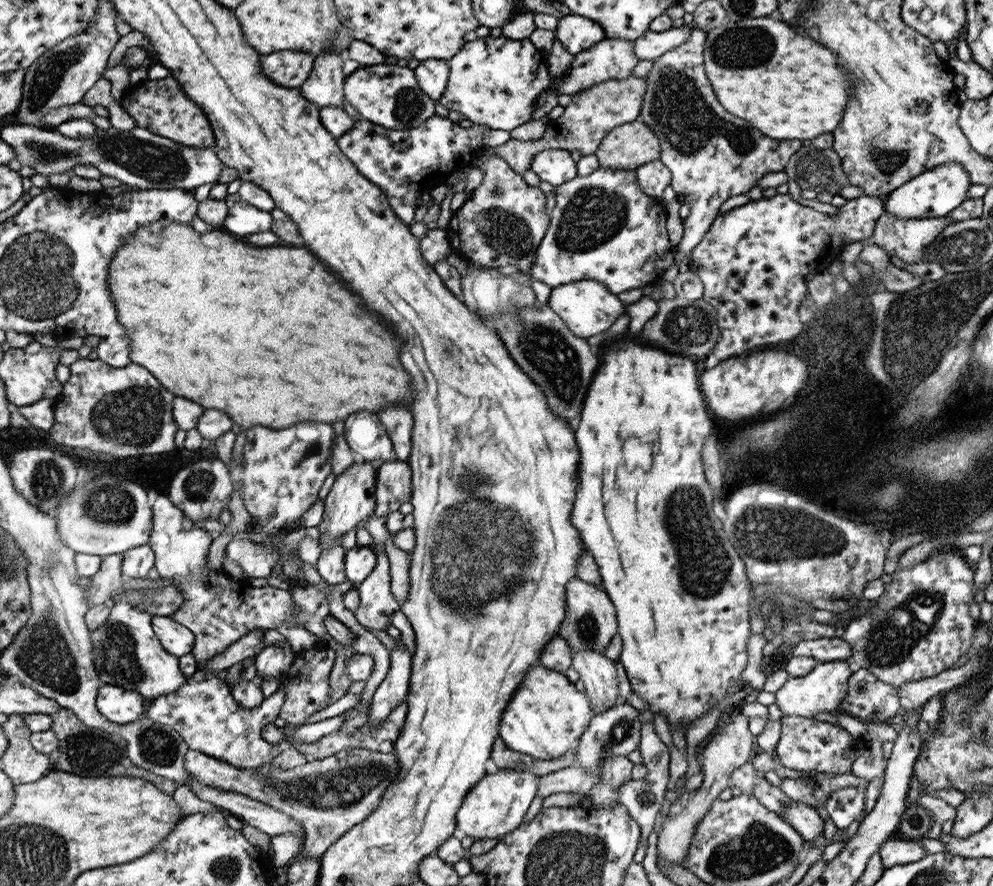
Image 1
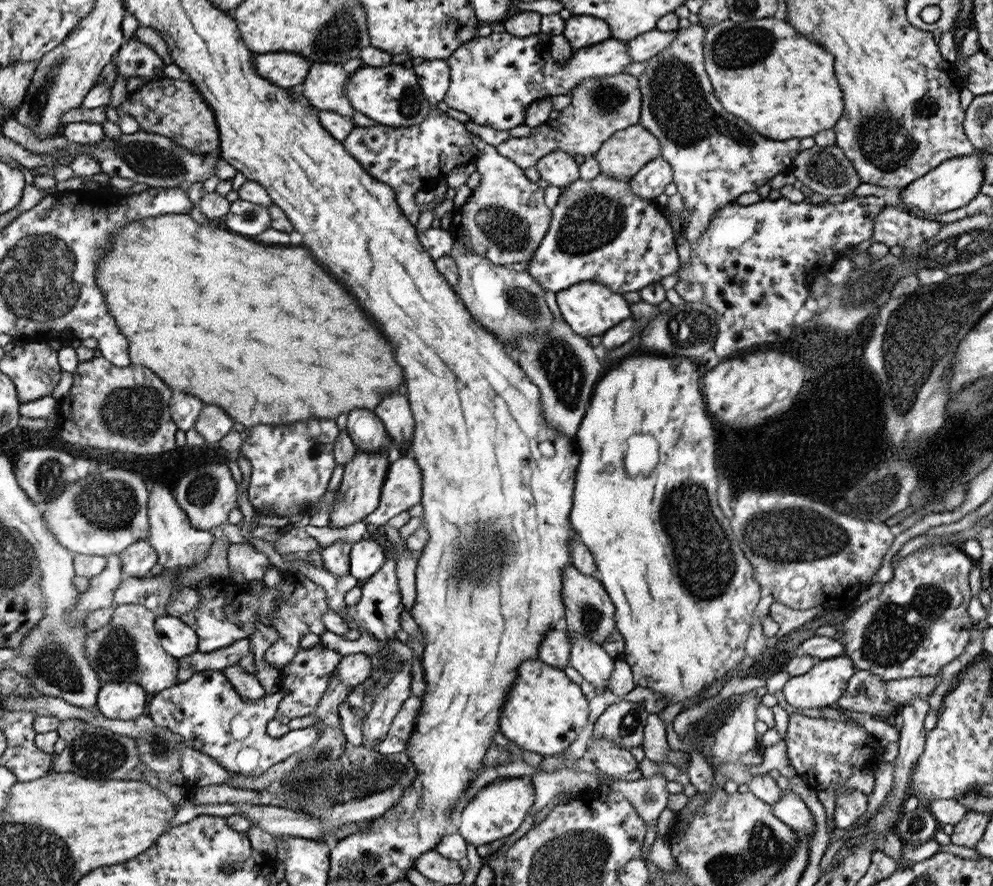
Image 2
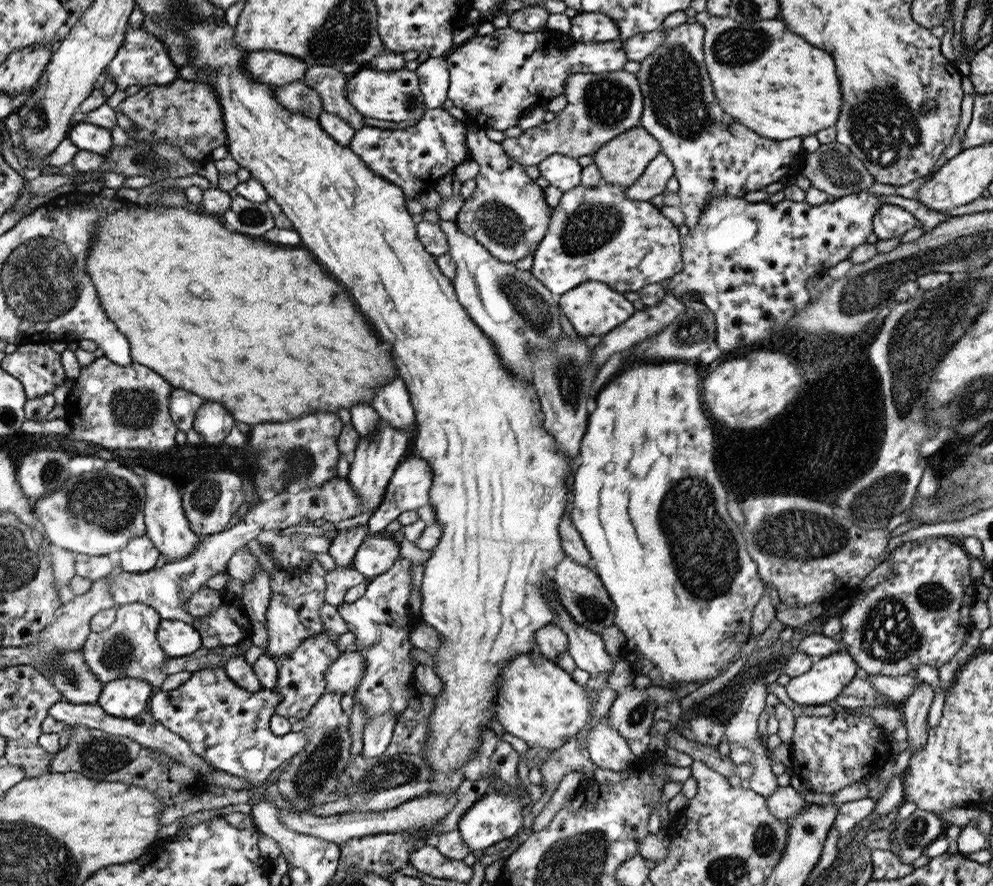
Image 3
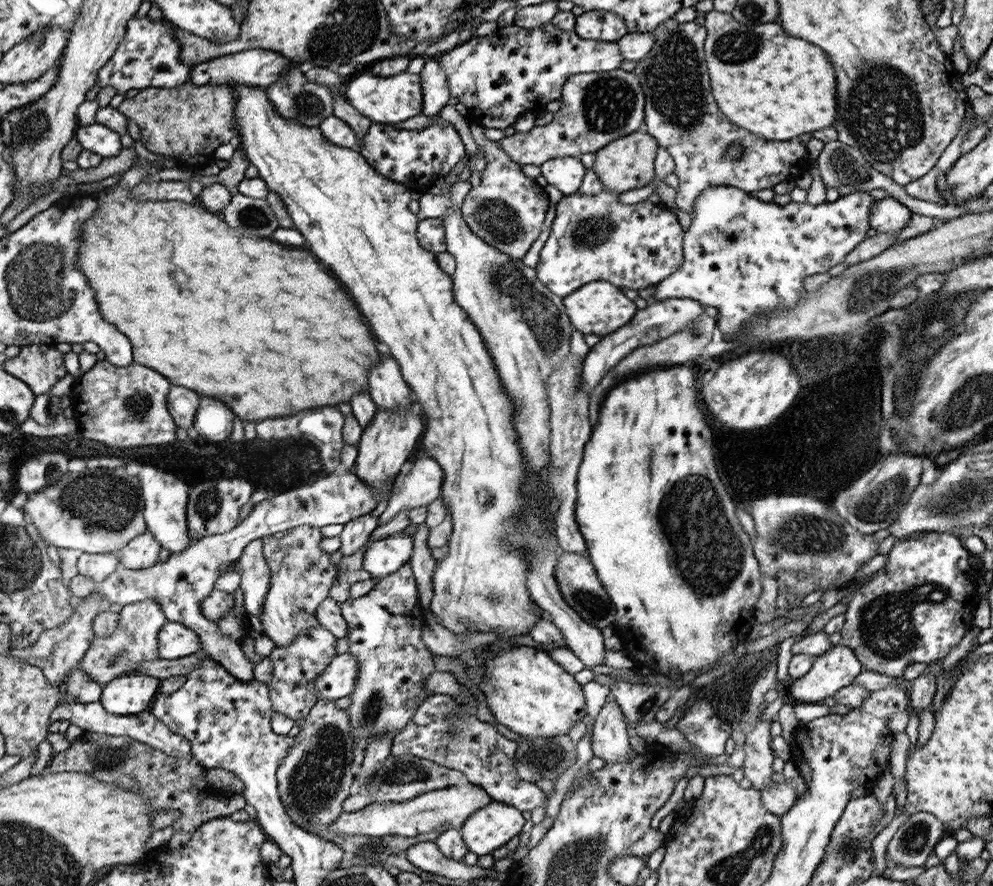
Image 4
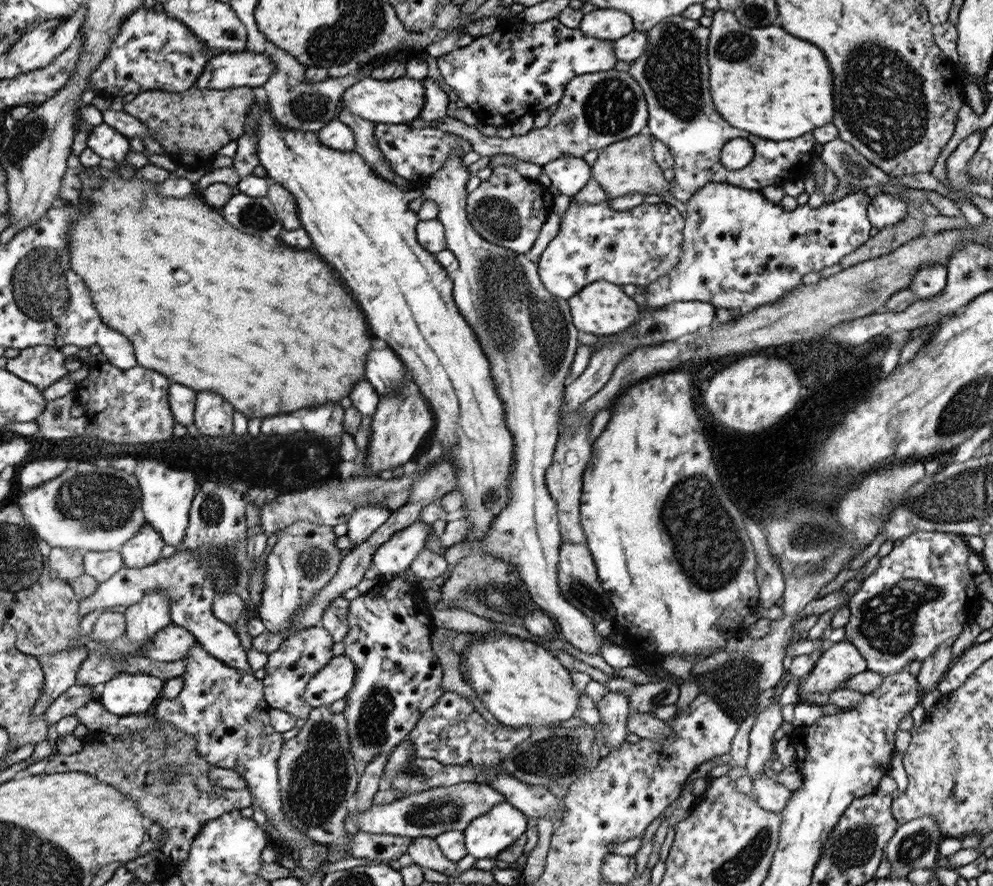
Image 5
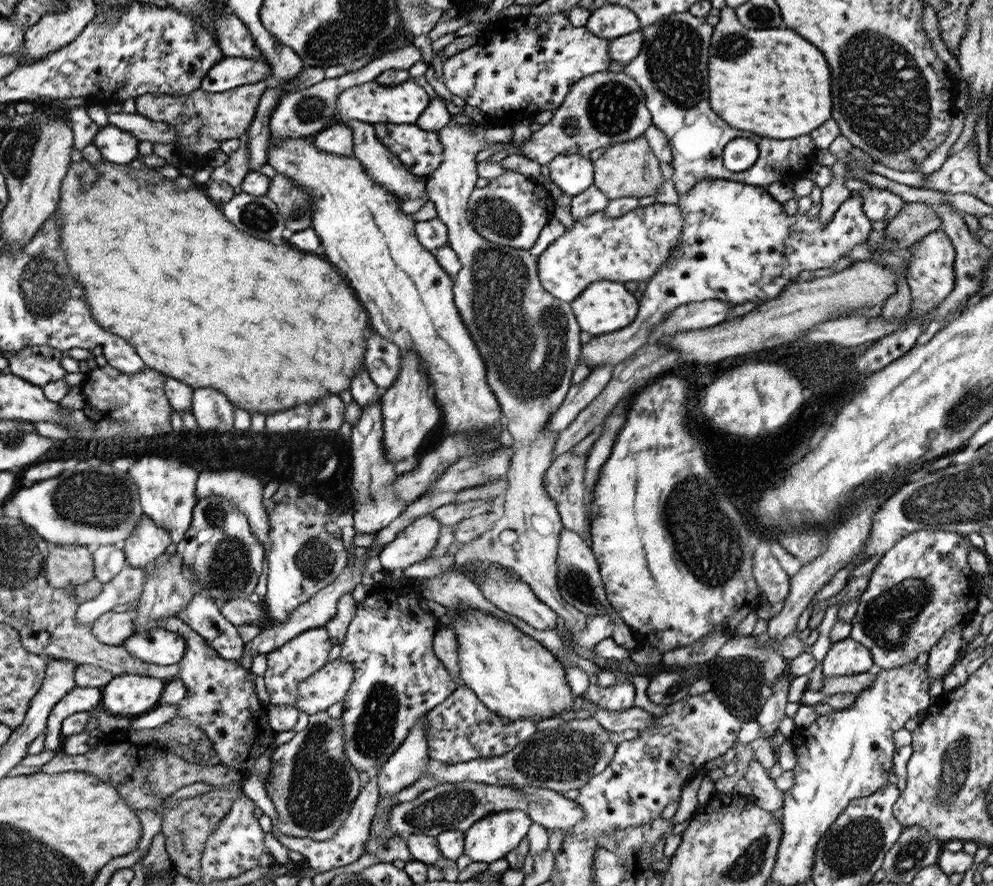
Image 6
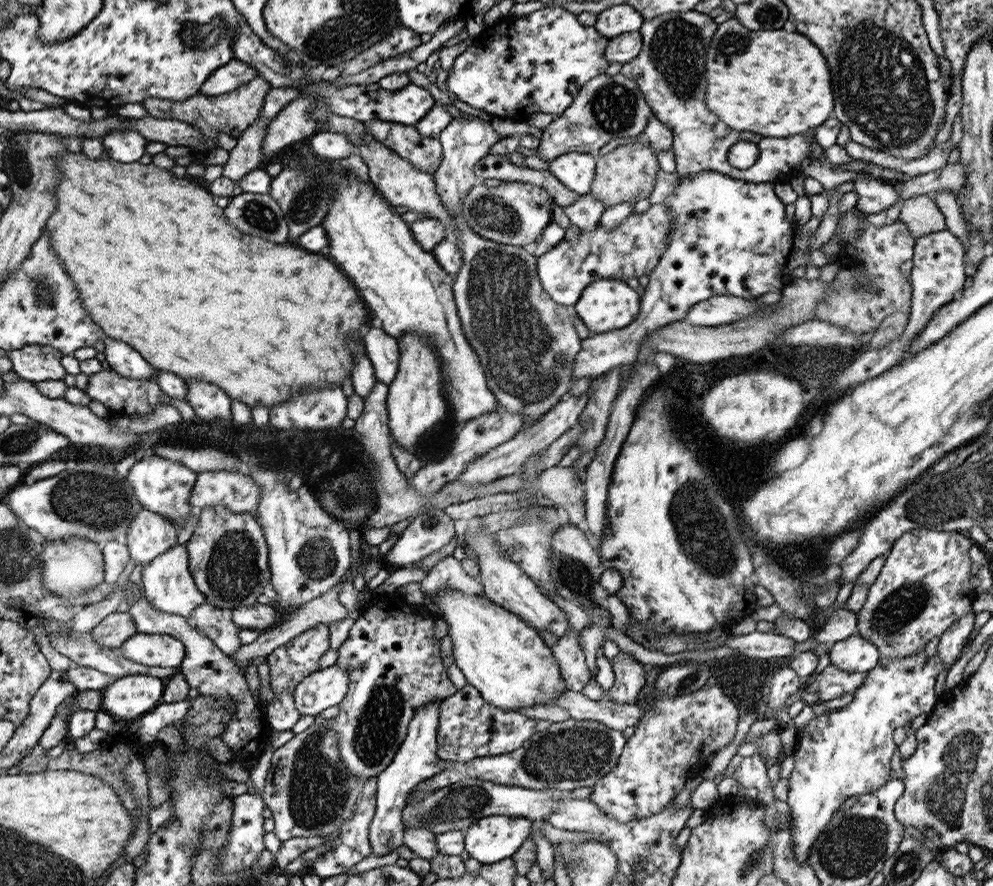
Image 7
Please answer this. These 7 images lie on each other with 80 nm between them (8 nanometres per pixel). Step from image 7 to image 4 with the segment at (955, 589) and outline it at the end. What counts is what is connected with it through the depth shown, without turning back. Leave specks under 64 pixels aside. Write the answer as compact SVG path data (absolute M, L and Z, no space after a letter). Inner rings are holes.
M920 532L897 541L888 553L884 568L872 574L862 589L848 598L846 620L839 632L841 644L854 651L865 671L894 678L903 677L904 671L912 664L932 664L942 660L962 640L970 624L968 600L975 590L976 576L969 562L971 556L964 546L964 538L949 533Z

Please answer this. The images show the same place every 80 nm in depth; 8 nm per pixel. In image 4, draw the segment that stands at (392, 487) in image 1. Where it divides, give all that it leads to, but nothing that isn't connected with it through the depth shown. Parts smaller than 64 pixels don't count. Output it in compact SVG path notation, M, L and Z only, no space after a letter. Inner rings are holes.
M418 457L408 474L400 473L395 478L394 497L379 515L379 524L384 524L403 510L427 506L441 495L444 473L436 460Z

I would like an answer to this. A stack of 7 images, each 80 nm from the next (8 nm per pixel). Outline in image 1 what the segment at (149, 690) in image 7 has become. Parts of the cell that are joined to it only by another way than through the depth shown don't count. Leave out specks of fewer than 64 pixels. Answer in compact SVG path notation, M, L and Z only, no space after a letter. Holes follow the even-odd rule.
M104 684L98 693L98 709L110 722L128 724L144 716L148 700L136 690Z

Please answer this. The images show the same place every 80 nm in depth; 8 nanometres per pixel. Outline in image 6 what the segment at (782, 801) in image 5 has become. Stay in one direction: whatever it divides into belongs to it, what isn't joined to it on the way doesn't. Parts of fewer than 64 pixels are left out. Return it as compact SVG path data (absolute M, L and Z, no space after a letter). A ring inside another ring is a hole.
M753 758L750 761L743 778L752 786L752 798L759 808L770 812L781 808L785 793L776 788L774 779L766 773L758 759Z

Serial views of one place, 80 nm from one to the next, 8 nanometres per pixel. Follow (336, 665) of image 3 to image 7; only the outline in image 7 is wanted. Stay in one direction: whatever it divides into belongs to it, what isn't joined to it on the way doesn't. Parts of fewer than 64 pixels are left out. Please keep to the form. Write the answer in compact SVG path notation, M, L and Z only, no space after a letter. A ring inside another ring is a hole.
M338 666L318 670L303 679L295 688L293 699L301 716L316 716L344 700L349 689L348 672Z

